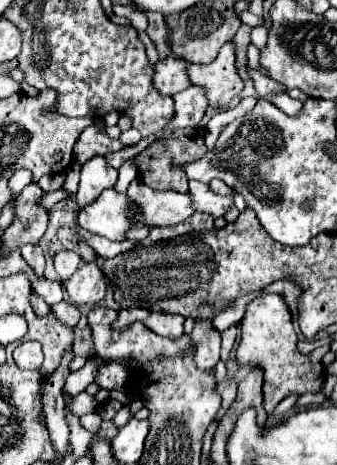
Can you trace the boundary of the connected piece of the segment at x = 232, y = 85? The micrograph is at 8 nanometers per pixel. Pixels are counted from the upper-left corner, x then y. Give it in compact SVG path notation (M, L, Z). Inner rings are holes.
M227 42L211 64L189 64L191 84L205 90L209 108L227 108L227 104L241 92L243 80L235 70L235 46Z

